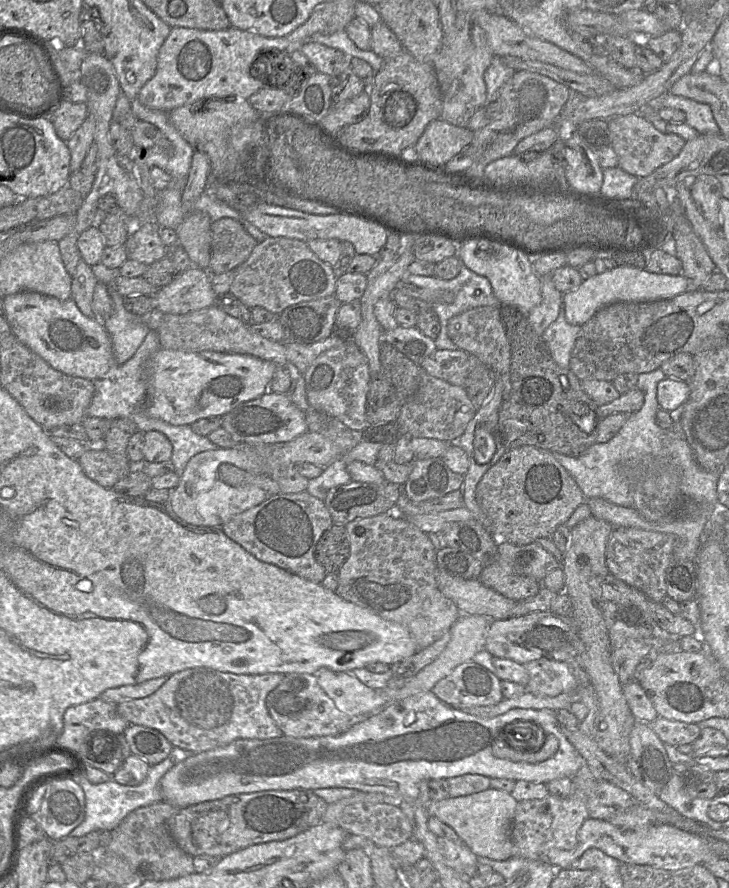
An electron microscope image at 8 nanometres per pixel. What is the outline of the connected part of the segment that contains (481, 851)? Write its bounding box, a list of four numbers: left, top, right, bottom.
[428,789,517,860]

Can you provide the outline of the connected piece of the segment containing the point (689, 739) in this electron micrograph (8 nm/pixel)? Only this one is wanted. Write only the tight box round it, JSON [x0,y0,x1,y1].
[648,717,701,747]

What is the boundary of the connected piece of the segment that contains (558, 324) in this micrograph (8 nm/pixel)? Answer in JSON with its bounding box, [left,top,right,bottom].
[541,302,581,368]

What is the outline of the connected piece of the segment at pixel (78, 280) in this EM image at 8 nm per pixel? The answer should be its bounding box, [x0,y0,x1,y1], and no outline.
[71,257,98,318]

